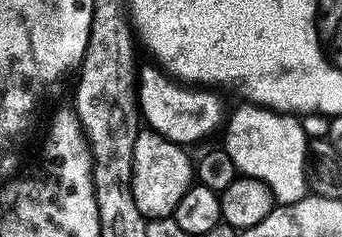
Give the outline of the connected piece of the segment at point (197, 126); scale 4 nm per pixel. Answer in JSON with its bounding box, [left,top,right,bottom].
[139,75,224,146]

